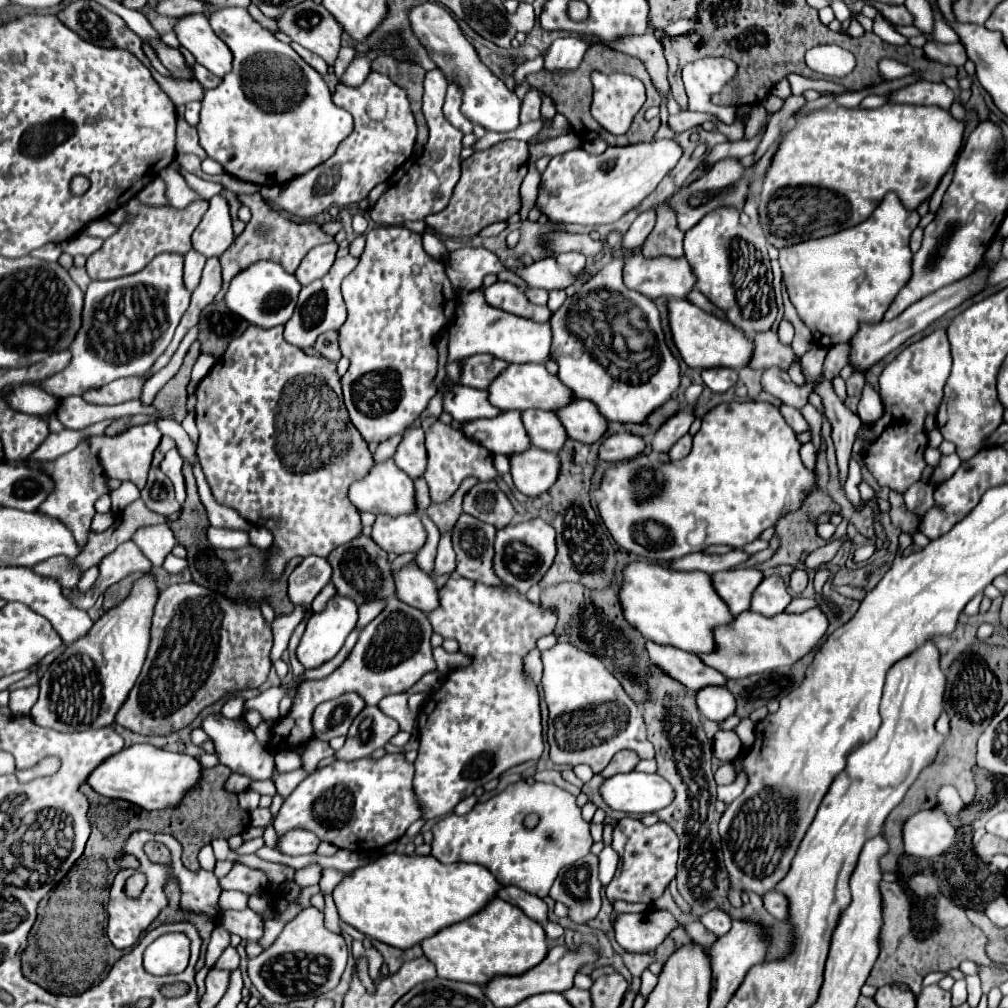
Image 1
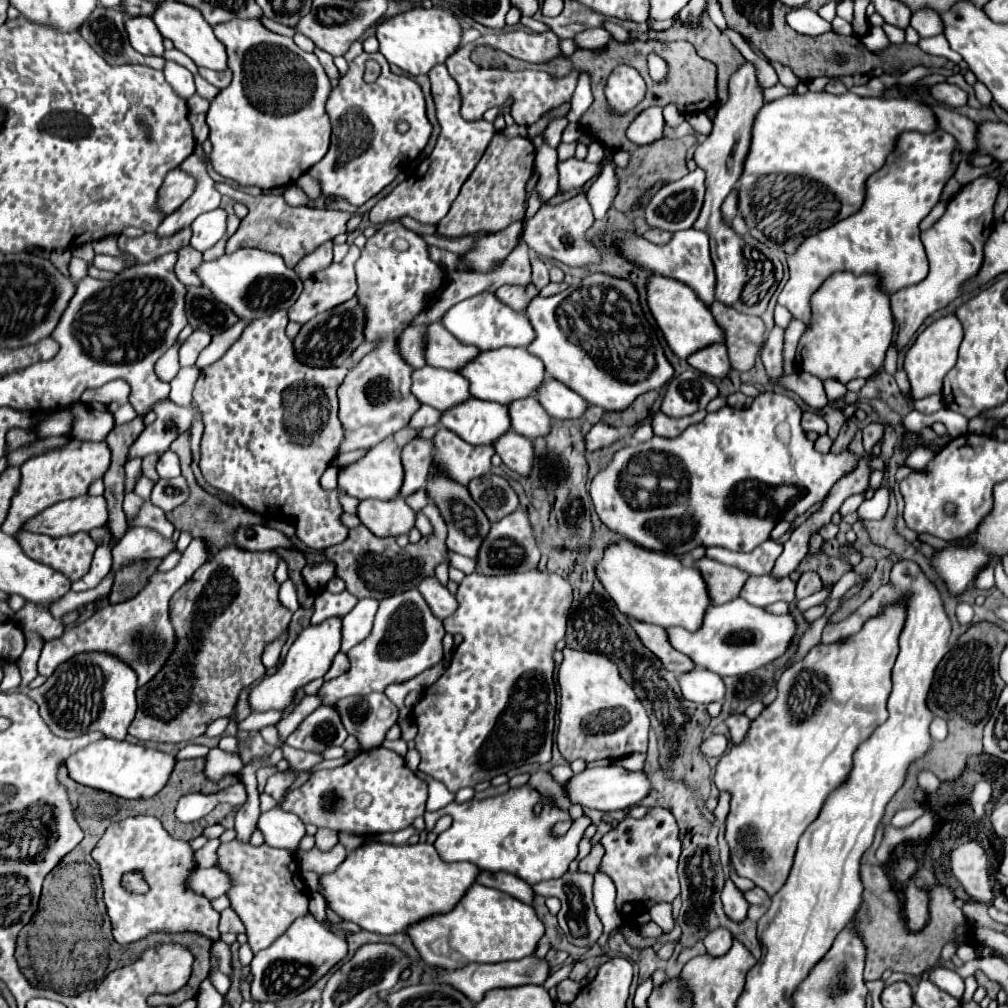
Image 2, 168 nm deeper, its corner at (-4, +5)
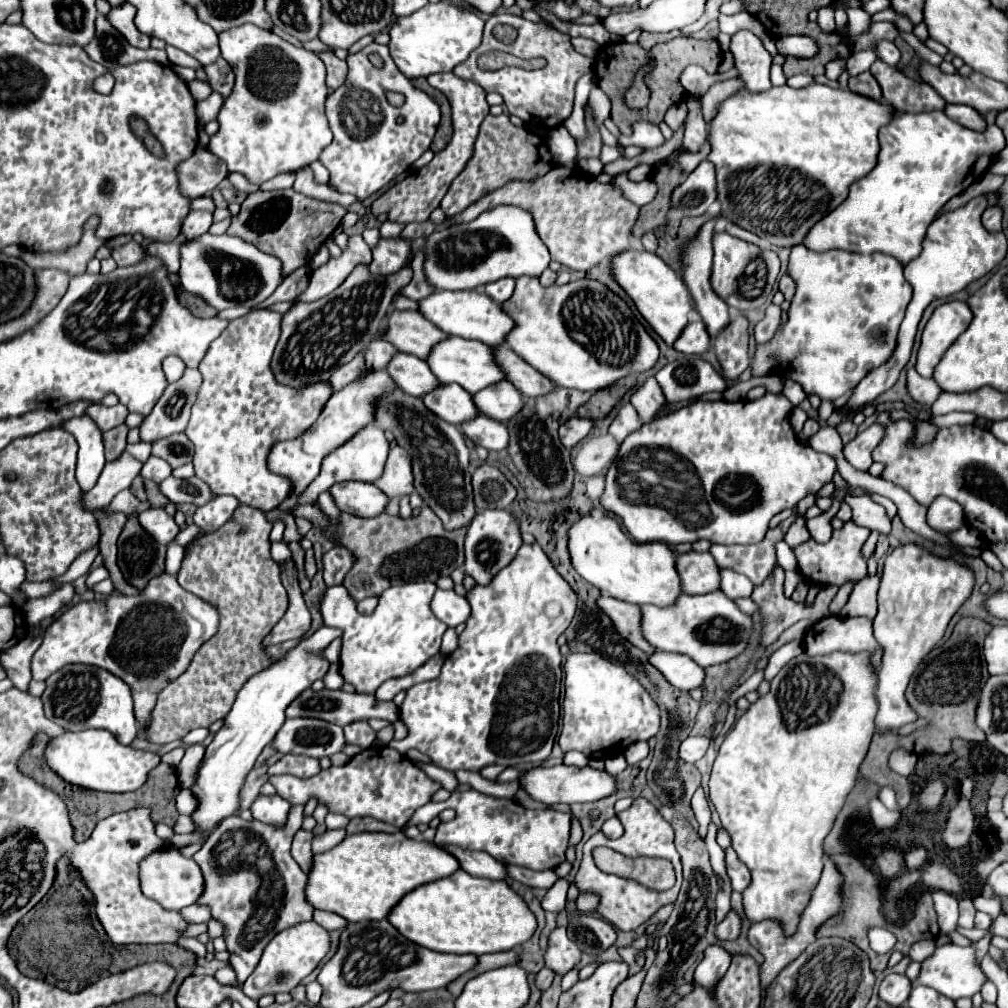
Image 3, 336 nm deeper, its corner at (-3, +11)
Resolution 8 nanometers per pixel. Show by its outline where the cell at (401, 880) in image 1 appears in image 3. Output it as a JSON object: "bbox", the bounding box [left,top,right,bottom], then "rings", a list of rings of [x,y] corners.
{"bbox":[306,832,460,922],"rings":[[[358,832],[358,834],[348,834],[340,844],[336,844],[332,850],[324,854],[314,854],[312,858],[312,868],[308,872],[306,880],[306,900],[318,908],[318,910],[328,910],[334,912],[348,922],[358,922],[358,920],[382,920],[388,916],[388,912],[400,902],[400,898],[420,884],[434,882],[438,878],[450,876],[456,872],[460,866],[442,848],[430,844],[430,842],[416,842],[404,836],[404,832],[394,832],[394,834],[384,834],[384,832]]]}

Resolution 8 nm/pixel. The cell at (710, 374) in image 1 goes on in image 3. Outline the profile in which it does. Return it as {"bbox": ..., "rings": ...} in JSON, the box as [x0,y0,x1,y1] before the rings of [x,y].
{"bbox":[674,322,710,354],"rings":[[[688,322],[680,332],[674,348],[682,354],[704,354],[710,348],[710,336],[702,322]]]}

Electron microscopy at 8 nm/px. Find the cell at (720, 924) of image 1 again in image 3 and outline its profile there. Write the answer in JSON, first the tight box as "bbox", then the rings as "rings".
{"bbox":[694,946,732,996],"rings":[[[722,946],[706,948],[704,960],[696,966],[694,982],[702,984],[702,988],[706,988],[714,996],[714,988],[718,986],[720,978],[730,968],[730,962],[732,962],[732,956]]]}

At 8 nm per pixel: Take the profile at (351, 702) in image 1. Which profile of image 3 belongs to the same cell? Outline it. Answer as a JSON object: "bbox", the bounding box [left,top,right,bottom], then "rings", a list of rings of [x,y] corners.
{"bbox":[272,718,346,758],"rings":[[[292,718],[282,724],[272,740],[272,748],[280,754],[302,754],[324,758],[342,752],[346,738],[340,726],[324,720]]]}

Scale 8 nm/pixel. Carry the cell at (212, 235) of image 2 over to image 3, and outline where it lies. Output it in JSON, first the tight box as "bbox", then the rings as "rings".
{"bbox":[182,210,212,240],"rings":[[[192,210],[192,212],[184,218],[184,222],[182,222],[182,234],[192,240],[194,236],[200,236],[202,232],[206,232],[210,226],[212,226],[212,214],[210,214],[210,212]]]}

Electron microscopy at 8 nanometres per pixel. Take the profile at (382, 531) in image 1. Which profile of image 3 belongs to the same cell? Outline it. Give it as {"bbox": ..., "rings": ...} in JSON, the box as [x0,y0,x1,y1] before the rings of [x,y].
{"bbox":[328,482,388,518],"rings":[[[338,482],[332,484],[328,490],[334,498],[334,504],[340,508],[340,512],[348,512],[362,518],[372,518],[384,512],[388,504],[388,496],[384,492],[378,492],[378,488],[370,482]]]}

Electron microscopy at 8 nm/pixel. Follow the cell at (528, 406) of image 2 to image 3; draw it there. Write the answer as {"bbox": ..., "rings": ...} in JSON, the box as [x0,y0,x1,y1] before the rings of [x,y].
{"bbox":[472,380,522,422],"rings":[[[506,380],[492,384],[492,386],[484,388],[482,392],[472,394],[472,400],[482,414],[486,414],[498,422],[504,422],[504,420],[510,420],[512,416],[516,416],[518,408],[522,406],[520,392]]]}

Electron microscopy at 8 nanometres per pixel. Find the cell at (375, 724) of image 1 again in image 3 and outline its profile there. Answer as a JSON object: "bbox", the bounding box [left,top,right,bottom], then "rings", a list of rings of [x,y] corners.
{"bbox":[286,688,398,726],"rings":[[[308,688],[286,708],[286,718],[318,718],[318,720],[332,722],[338,726],[346,726],[354,720],[370,720],[370,718],[382,718],[388,722],[396,722],[398,708],[394,702],[374,700],[372,694],[358,694],[358,692],[348,694],[344,690],[328,690],[328,688],[314,692],[312,688]]]}

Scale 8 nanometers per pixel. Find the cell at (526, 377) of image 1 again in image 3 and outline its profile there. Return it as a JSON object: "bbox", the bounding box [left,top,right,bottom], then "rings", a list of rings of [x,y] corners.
{"bbox":[426,336,504,394],"rings":[[[448,336],[446,340],[434,344],[434,348],[430,350],[430,354],[426,358],[426,364],[430,366],[432,374],[442,384],[456,382],[470,394],[474,394],[474,392],[490,386],[490,384],[496,384],[496,382],[504,380],[502,370],[494,364],[494,354],[492,354],[490,346],[482,344],[478,340],[466,340],[466,338],[460,338],[460,336]]]}

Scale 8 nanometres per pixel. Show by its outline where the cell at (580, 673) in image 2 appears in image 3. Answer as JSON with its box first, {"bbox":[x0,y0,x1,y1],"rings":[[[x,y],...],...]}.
{"bbox":[558,654,660,758],"rings":[[[568,654],[564,664],[566,696],[562,704],[562,732],[558,744],[564,752],[578,750],[588,758],[610,758],[624,752],[624,748],[638,740],[650,740],[660,730],[660,708],[650,694],[634,680],[622,666],[612,664],[598,654]]]}

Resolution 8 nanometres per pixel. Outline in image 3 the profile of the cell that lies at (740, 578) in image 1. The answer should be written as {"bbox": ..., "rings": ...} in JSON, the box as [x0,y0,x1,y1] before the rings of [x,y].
{"bbox":[676,552,718,594],"rings":[[[686,552],[676,556],[680,586],[684,594],[708,594],[718,590],[718,564],[710,552]]]}

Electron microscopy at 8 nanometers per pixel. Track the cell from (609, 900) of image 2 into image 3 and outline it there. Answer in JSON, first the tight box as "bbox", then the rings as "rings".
{"bbox":[576,894,598,912],"rings":[[[580,894],[576,902],[578,902],[576,906],[578,906],[580,912],[594,912],[596,904],[598,904],[598,896],[594,896],[594,894]]]}

